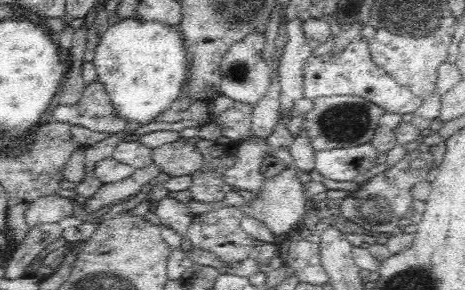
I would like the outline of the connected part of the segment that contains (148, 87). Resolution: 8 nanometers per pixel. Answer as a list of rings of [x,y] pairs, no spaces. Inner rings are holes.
[[[129,17],[111,25],[100,36],[92,61],[100,83],[106,87],[117,113],[126,120],[143,125],[153,122],[161,112],[174,107],[188,74],[187,49],[183,31],[157,19]]]

